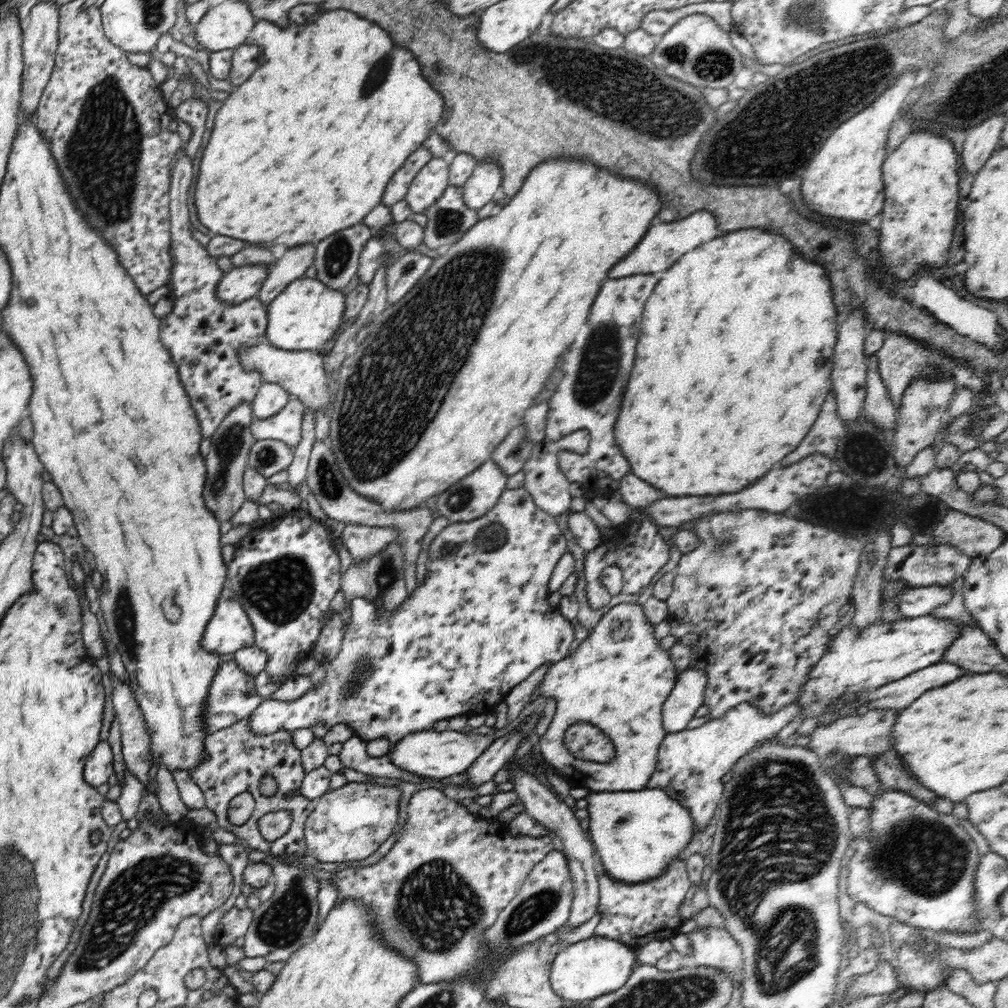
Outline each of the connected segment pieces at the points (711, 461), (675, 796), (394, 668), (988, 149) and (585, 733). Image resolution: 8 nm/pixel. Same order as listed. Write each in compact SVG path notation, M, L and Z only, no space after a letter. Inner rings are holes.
M756 228L718 236L702 246L680 252L680 258L668 270L652 272L657 280L656 286L644 308L634 366L630 370L630 378L622 396L624 400L620 404L620 412L613 424L614 442L634 476L666 498L738 494L744 488L752 486L752 482L764 478L774 466L778 466L790 452L796 450L817 419L824 399L833 390L831 374L839 318L836 306L832 303L832 289L825 273L820 265L804 261L800 254L794 253L784 236L770 235Z
M742 702L733 706L723 718L706 722L700 728L667 733L658 750L656 770L652 772L645 790L662 790L668 798L679 802L688 811L693 832L700 834L717 814L722 802L725 786L722 777L732 771L740 758L774 739L799 714L801 708L797 704L784 706L783 710L772 715L762 715L748 702Z
M522 486L514 490L506 490L496 501L496 506L483 517L468 522L449 523L431 542L429 550L430 567L425 581L408 597L402 606L394 612L381 612L377 604L370 604L361 598L355 598L351 602L350 624L346 626L344 640L338 652L338 656L328 664L327 677L323 680L317 691L308 690L298 700L280 702L279 700L263 700L246 720L246 727L252 735L269 736L279 731L292 731L300 728L309 728L318 722L326 725L328 729L336 724L348 726L354 734L368 742L378 737L389 737L391 744L398 742L402 736L416 730L432 730L433 723L438 720L447 720L451 717L463 715L489 714L503 702L506 695L515 686L524 682L536 669L544 664L552 664L566 658L570 654L570 643L574 638L574 625L558 611L558 607L550 606L546 597L550 594L546 591L546 585L554 566L567 552L565 535L560 532L558 517L548 514L534 505L534 501L528 491ZM350 680L358 681L356 696L343 698L341 688Z
M1005 114L994 116L982 124L978 124L978 128L972 128L962 144L962 152L958 155L959 166L970 176L976 176L985 162L993 154L999 132L1005 122Z
M574 722L566 728L562 743L572 759L598 764L611 764L614 760L610 738L588 722Z

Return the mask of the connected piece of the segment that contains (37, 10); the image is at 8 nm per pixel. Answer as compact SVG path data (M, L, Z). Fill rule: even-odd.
M44 1L35 4L29 10L23 30L23 63L20 106L21 112L32 113L37 110L41 94L50 80L57 55L60 31L60 5L56 1Z

